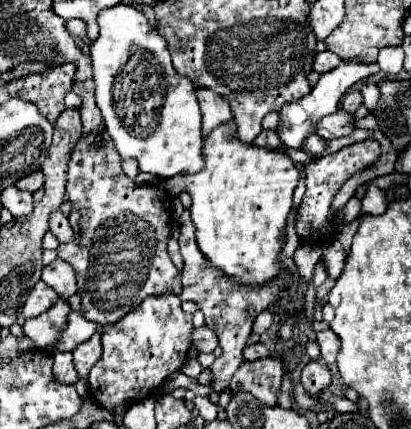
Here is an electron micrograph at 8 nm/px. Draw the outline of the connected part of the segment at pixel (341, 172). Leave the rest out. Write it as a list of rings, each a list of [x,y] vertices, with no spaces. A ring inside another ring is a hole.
[[[366,139],[362,143],[354,143],[350,147],[344,147],[340,149],[338,153],[332,153],[332,155],[326,155],[318,161],[312,161],[308,165],[304,165],[304,171],[306,171],[306,195],[302,199],[302,205],[300,205],[300,217],[296,221],[296,231],[298,231],[298,237],[302,241],[310,239],[310,233],[318,233],[318,235],[326,235],[326,217],[328,217],[328,211],[330,211],[330,203],[334,199],[334,195],[338,193],[338,189],[344,185],[346,179],[350,179],[356,171],[364,169],[364,167],[370,167],[376,159],[380,157],[380,143],[374,141],[374,139]]]

